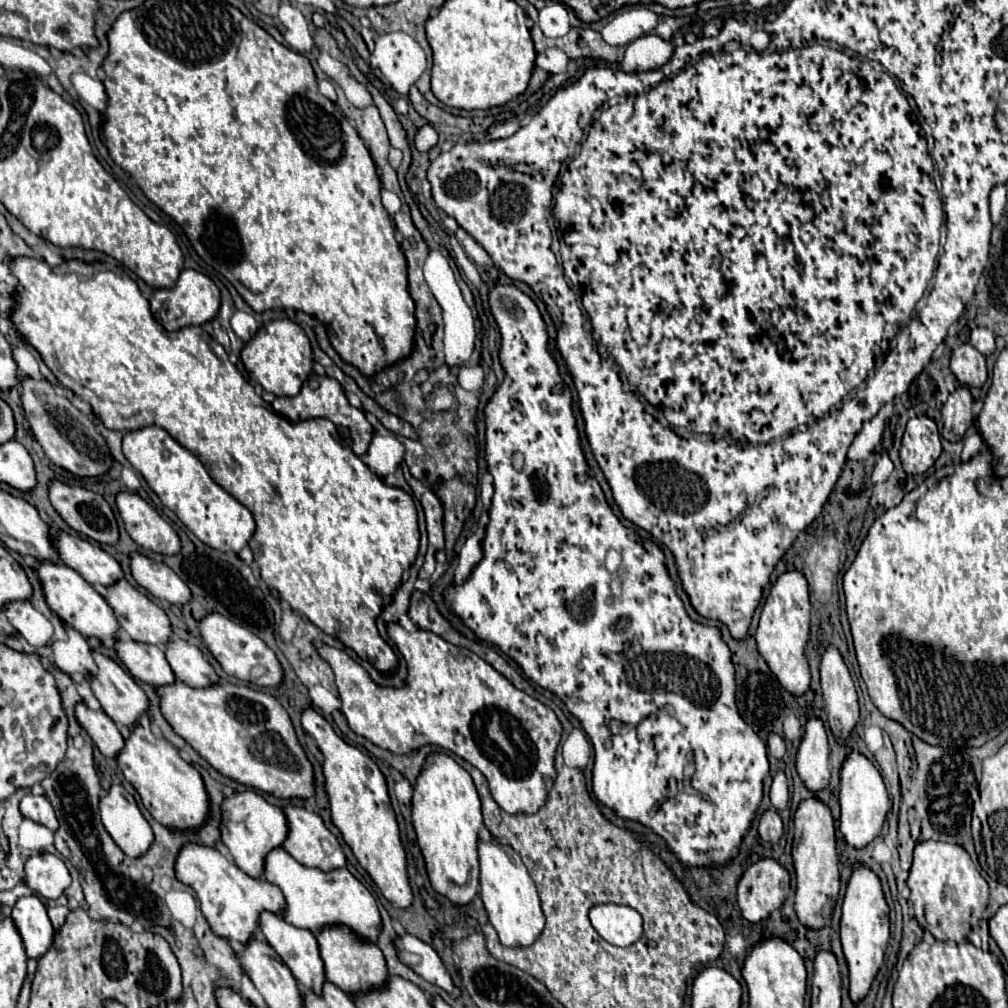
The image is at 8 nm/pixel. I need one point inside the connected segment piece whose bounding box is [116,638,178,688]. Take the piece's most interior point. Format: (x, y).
(148, 664)

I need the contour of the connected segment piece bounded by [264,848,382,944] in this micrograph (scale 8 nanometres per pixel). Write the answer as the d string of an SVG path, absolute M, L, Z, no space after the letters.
M284 848L272 850L264 864L264 878L276 884L286 898L284 920L296 928L320 932L330 926L348 926L360 940L376 942L382 932L382 918L374 896L364 884L360 884L346 868L322 872L316 868L302 866Z

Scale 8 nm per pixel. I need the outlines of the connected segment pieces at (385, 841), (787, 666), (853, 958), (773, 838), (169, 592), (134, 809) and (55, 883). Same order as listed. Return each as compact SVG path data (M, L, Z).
M308 708L302 712L302 726L318 742L318 748L324 754L324 776L332 822L342 832L360 866L372 876L386 900L394 908L410 908L414 902L414 892L408 882L406 852L400 842L400 830L390 804L384 774L368 754L360 752L356 746L346 744L316 710Z
M784 572L772 586L766 604L760 614L756 630L756 644L760 656L770 666L778 682L794 696L802 696L810 690L810 666L806 660L806 644L810 638L810 614L812 606L808 600L808 584L800 572Z
M854 864L854 872L846 888L842 904L842 920L840 920L840 938L850 970L850 998L854 1004L858 1004L870 992L870 986L884 962L884 952L890 940L888 904L884 900L882 884L878 876L864 864Z
M766 810L762 820L760 820L760 826L758 826L758 832L762 836L762 840L766 842L778 842L780 836L782 836L782 820L778 816L776 810Z
M132 554L130 568L132 568L134 580L142 588L146 588L152 596L156 596L158 600L166 600L166 602L178 604L178 606L192 602L190 588L166 564L150 560L142 554Z
M112 786L108 796L100 800L100 814L108 834L126 856L140 858L150 850L154 832L142 816L136 800L134 806L126 800L122 786Z
M40 852L30 856L26 860L24 870L26 870L24 882L34 892L38 892L48 900L60 898L64 890L70 886L70 872L66 864L50 852Z

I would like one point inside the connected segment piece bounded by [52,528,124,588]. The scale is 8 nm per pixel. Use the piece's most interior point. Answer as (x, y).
(97, 567)

